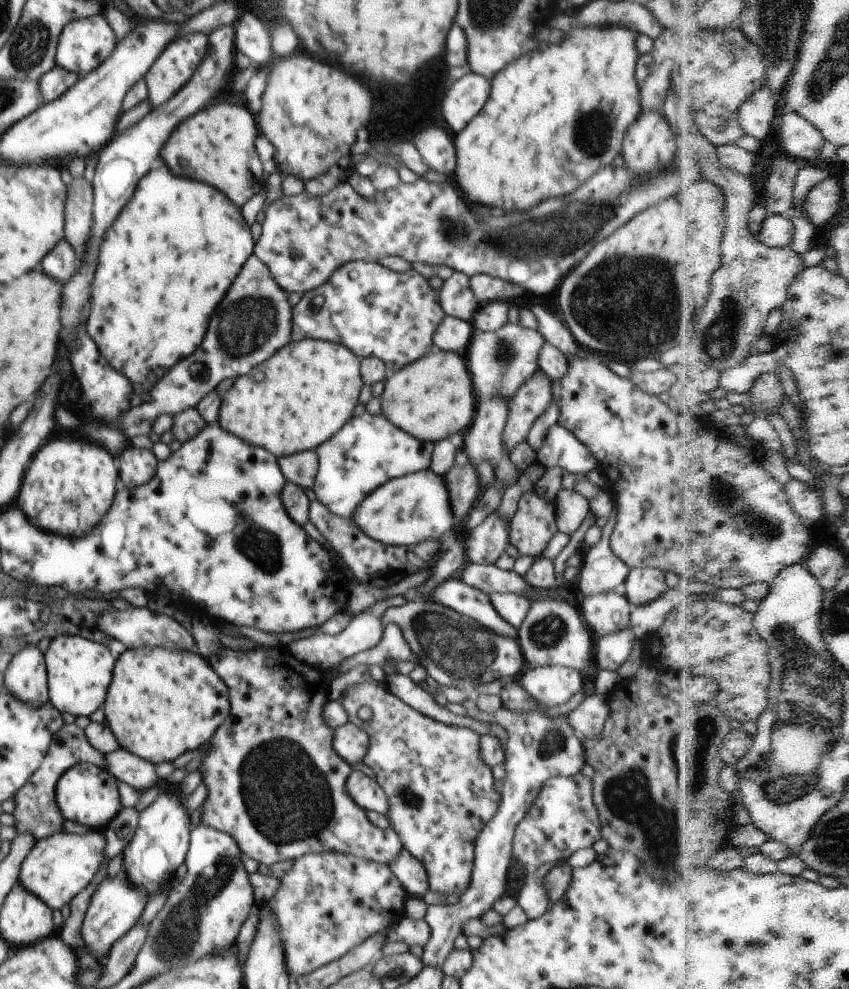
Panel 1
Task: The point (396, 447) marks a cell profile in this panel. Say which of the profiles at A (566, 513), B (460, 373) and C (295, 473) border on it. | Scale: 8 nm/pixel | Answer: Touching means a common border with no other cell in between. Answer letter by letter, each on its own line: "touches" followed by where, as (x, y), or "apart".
A: apart
B: touches (403, 430)
C: touches (318, 467)

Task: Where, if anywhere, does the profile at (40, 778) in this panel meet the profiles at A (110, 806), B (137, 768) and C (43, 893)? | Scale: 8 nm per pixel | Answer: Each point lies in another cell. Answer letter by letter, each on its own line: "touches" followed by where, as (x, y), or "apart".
A: touches (61, 775)
B: touches (105, 761)
C: touches (49, 835)

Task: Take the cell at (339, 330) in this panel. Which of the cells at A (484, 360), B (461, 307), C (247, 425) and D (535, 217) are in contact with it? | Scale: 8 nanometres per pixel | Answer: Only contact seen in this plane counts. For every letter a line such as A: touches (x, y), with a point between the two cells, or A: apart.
A: apart
B: touches (440, 303)
C: touches (332, 342)
D: touches (337, 268)

